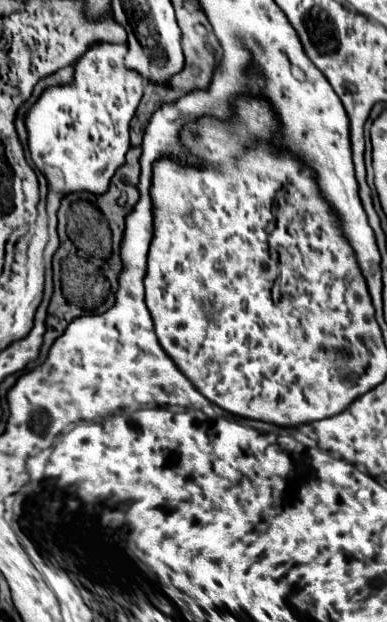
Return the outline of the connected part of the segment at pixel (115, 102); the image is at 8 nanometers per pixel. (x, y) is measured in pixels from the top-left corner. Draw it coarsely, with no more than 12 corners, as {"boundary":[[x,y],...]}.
{"boundary":[[95,42],[73,84],[45,88],[25,126],[57,208],[103,194],[125,164],[143,76],[127,44]]}

